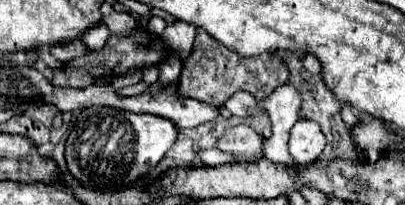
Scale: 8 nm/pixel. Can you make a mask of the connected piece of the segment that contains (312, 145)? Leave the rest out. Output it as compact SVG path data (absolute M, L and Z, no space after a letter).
M300 119L292 127L288 139L288 153L296 165L310 165L314 163L326 147L326 137L316 121Z

